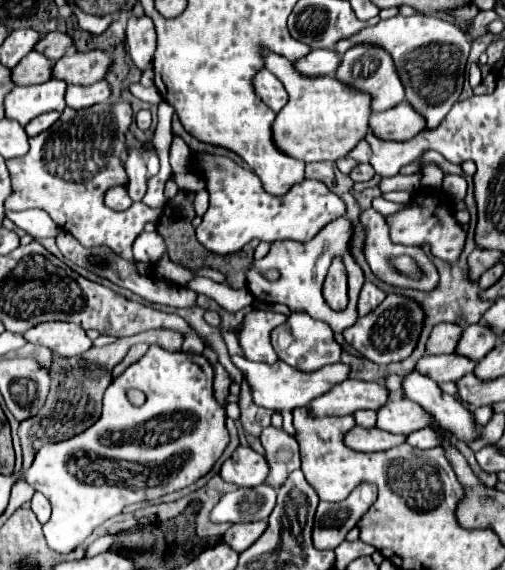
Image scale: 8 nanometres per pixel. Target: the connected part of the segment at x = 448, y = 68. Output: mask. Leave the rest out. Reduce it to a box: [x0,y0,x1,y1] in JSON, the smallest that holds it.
[335,16,469,128]

